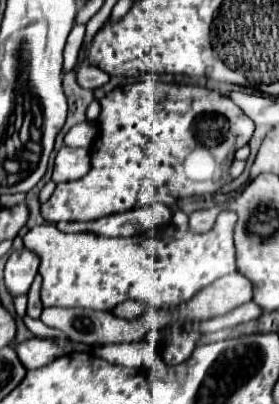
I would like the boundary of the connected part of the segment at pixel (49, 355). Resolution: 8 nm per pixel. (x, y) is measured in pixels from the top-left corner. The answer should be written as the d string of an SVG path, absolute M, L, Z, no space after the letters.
M32 338L32 340L26 340L26 342L18 344L16 354L22 360L22 366L26 370L36 370L36 368L48 366L50 362L54 362L56 358L60 358L66 352L52 340L36 340L36 338Z

